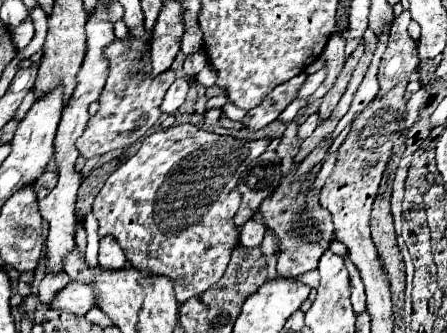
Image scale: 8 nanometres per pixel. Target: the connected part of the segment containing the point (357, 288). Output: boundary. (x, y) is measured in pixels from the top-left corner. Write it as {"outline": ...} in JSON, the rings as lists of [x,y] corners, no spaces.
{"outline":[[[344,258],[346,260],[346,268],[350,272],[350,284],[352,284],[352,306],[354,306],[354,312],[356,314],[362,314],[366,310],[366,296],[364,296],[364,284],[362,284],[362,278],[358,276],[358,270],[354,268],[354,262],[350,258]]]}

